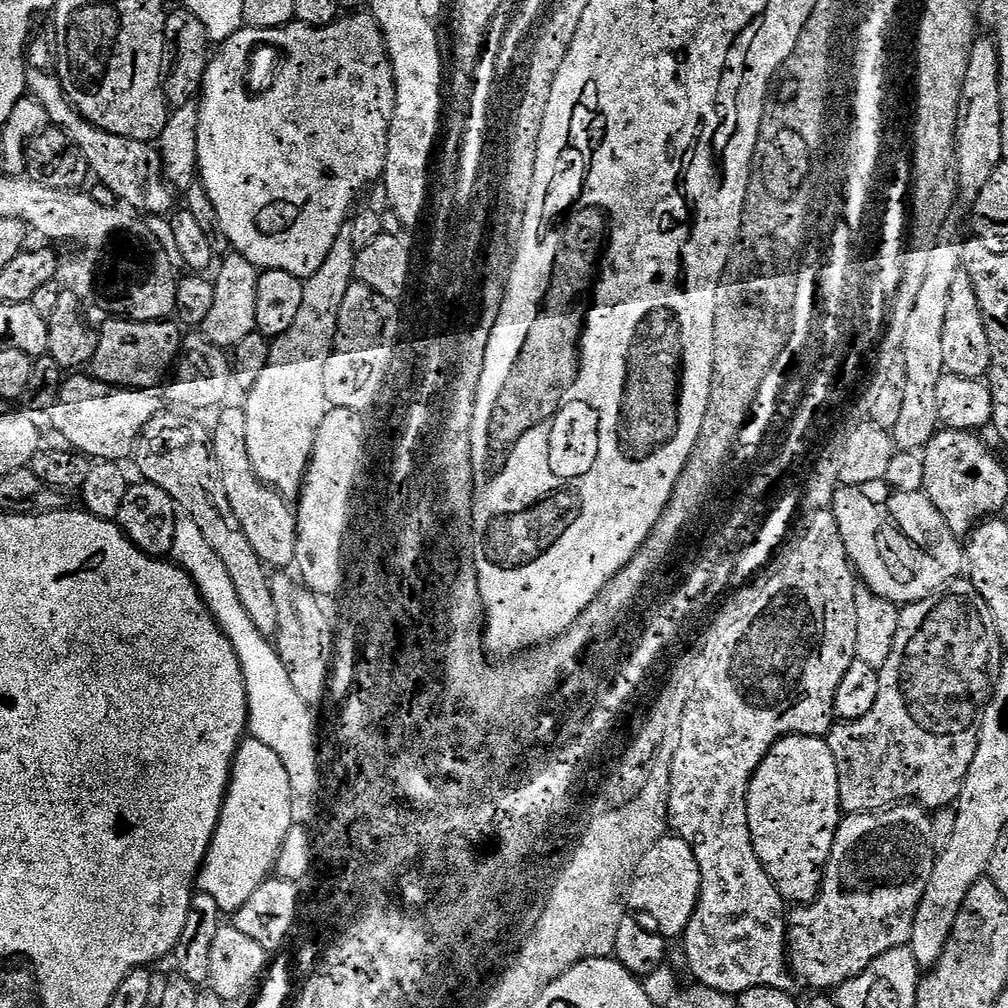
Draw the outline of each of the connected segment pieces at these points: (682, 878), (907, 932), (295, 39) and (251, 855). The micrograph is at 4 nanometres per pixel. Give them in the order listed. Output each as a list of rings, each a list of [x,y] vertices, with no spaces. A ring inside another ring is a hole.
[[[666,834],[657,844],[650,846],[646,858],[638,862],[638,870],[634,870],[634,878],[628,884],[626,904],[633,913],[649,916],[661,936],[680,938],[688,929],[699,897],[700,871],[692,848],[680,836]]]
[[[909,802],[885,808],[883,812],[863,812],[841,819],[819,894],[811,904],[797,907],[796,913],[786,920],[786,960],[797,981],[820,988],[816,990],[835,990],[858,978],[882,954],[903,948],[911,941],[914,914],[922,902],[922,894],[926,894],[926,886],[930,886],[930,874],[936,865],[937,853],[934,848],[932,852],[928,841],[928,816],[920,805]]]
[[[352,14],[349,20],[341,20],[336,18],[331,24],[324,27],[308,27],[305,24],[293,22],[282,28],[250,28],[244,26],[239,32],[234,33],[232,37],[224,41],[215,49],[214,55],[211,57],[210,66],[204,72],[204,83],[200,85],[200,94],[198,97],[199,112],[197,122],[197,166],[196,171],[198,173],[199,187],[204,187],[204,192],[208,195],[208,204],[212,207],[212,212],[216,215],[216,220],[220,223],[220,232],[233,244],[235,251],[244,259],[250,261],[257,270],[267,270],[270,272],[285,272],[291,276],[298,276],[301,278],[307,278],[314,274],[314,270],[318,270],[318,266],[322,266],[322,262],[326,262],[326,254],[330,254],[330,250],[334,246],[336,236],[344,230],[345,224],[351,215],[350,210],[354,197],[356,197],[366,186],[376,183],[384,175],[384,158],[386,156],[386,142],[388,141],[388,126],[392,121],[392,110],[396,104],[396,87],[392,82],[392,67],[388,62],[388,53],[384,50],[384,35],[380,32],[380,27],[377,26],[376,21],[372,19],[371,15],[364,14],[364,16],[354,16],[358,14]],[[263,48],[269,48],[274,55],[280,59],[280,65],[276,68],[276,73],[272,76],[272,85],[269,86],[265,92],[260,92],[257,96],[244,96],[248,92],[248,74],[250,68],[248,64],[252,64],[256,60],[256,55],[259,54]],[[308,71],[320,72],[320,76],[308,77]]]
[[[245,738],[236,749],[236,757],[232,759],[232,774],[228,782],[228,791],[224,793],[224,805],[208,847],[204,855],[204,864],[196,875],[195,887],[201,892],[210,894],[214,902],[218,902],[221,913],[233,914],[246,905],[250,896],[264,881],[273,875],[280,859],[280,848],[284,844],[288,832],[293,831],[292,804],[294,797],[287,778],[284,763],[260,740]]]

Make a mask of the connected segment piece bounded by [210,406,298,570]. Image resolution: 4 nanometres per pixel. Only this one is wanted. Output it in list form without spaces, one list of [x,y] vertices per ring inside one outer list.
[[[243,407],[228,408],[217,418],[216,429],[212,428],[210,432],[210,445],[218,470],[221,471],[222,482],[225,483],[226,496],[249,545],[265,565],[273,564],[276,570],[287,569],[287,564],[295,561],[298,551],[296,518],[293,509],[284,505],[287,504],[285,497],[261,483],[252,473],[252,463],[246,450],[246,414]]]

